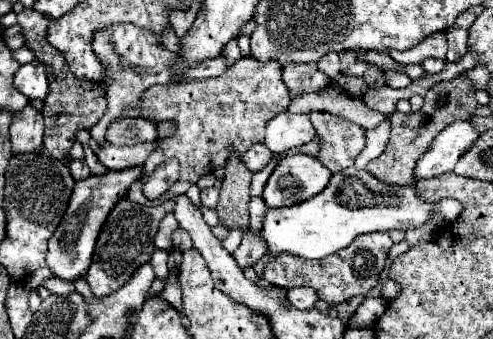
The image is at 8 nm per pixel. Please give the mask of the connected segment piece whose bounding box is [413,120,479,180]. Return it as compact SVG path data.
M467 120L447 126L439 136L435 136L423 158L419 158L413 178L437 178L453 172L457 158L477 140L477 136L477 130Z

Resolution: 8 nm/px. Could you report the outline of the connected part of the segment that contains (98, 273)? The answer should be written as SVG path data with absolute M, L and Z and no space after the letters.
M127 196L121 198L111 208L111 212L99 232L93 262L87 272L87 284L91 286L91 292L95 296L103 298L103 296L109 296L111 292L119 290L131 278L131 274L151 258L151 254L155 250L153 238L167 212L173 212L171 200L165 200L159 206L133 206L133 202Z

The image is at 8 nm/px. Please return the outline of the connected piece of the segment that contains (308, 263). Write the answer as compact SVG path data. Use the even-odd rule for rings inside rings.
M385 232L375 234L361 234L351 242L351 246L327 256L327 260L305 260L295 258L293 254L279 254L279 258L271 258L265 266L263 278L281 288L295 288L295 286L311 286L317 296L329 304L341 304L353 296L367 294L371 288L379 284L379 276L385 268L387 254L393 246L393 240Z

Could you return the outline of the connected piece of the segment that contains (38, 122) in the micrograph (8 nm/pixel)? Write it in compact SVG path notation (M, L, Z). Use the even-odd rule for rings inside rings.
M31 104L21 110L9 128L11 134L11 146L13 146L13 154L27 154L27 152L37 152L43 146L43 116L41 112L37 112Z

